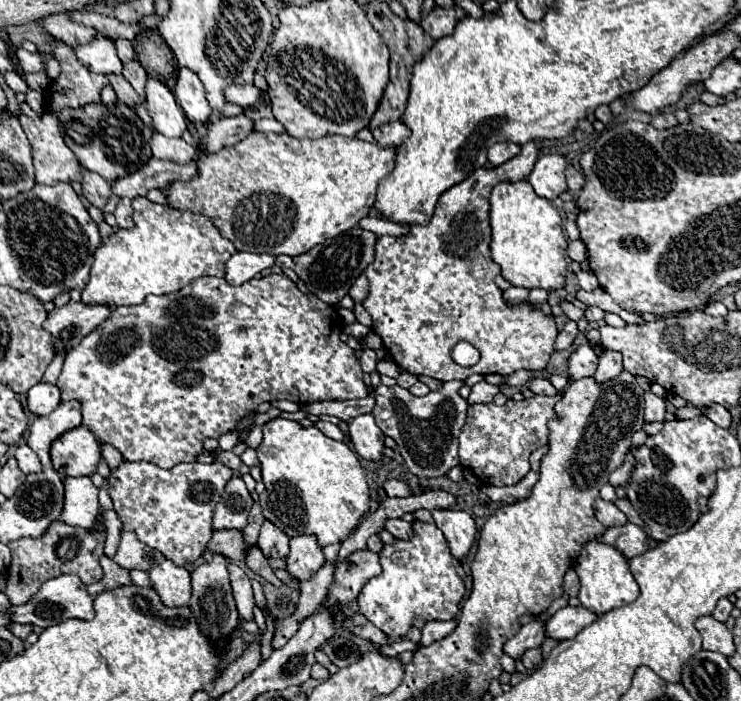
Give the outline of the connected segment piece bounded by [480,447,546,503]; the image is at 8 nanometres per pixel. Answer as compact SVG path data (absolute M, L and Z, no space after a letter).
M540 447L530 455L530 471L526 477L516 483L514 487L494 487L494 485L482 485L480 489L492 499L492 501L504 501L504 503L516 503L522 501L530 495L534 483L538 481L538 469L540 469L540 459L546 455L546 447Z

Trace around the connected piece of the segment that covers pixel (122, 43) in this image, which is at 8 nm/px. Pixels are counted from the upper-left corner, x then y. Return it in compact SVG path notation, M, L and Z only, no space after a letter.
M116 39L114 43L116 43L116 51L118 51L118 57L120 57L120 61L122 61L124 65L136 59L134 47L132 47L132 43L130 43L128 39Z

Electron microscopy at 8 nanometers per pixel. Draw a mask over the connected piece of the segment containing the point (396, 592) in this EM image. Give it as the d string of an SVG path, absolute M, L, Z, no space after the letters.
M414 521L414 537L410 541L396 541L392 547L386 545L380 553L380 561L382 561L384 571L380 577L370 579L364 585L364 589L358 597L358 607L360 607L360 613L368 621L372 621L378 629L382 629L388 637L400 639L400 637L406 637L410 627L422 629L424 623L428 623L428 621L448 621L448 619L456 617L460 601L466 593L464 569L458 559L450 557L446 539L442 537L442 531L436 525Z

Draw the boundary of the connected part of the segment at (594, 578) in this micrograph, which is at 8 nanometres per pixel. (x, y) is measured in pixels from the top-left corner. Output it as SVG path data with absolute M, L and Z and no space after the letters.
M588 541L584 545L584 551L576 559L576 573L580 577L580 605L596 615L604 615L616 607L628 605L638 597L638 585L628 569L626 557L618 553L610 545L602 545L600 541Z

